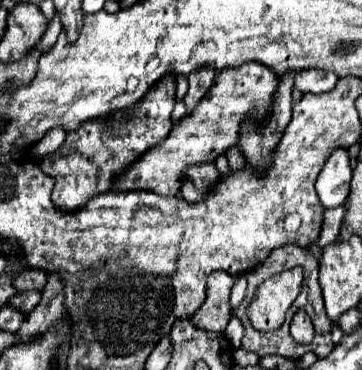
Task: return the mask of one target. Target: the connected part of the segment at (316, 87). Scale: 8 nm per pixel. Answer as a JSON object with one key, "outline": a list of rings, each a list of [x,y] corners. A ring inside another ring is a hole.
{"outline":[[[302,70],[296,74],[294,86],[302,92],[312,92],[312,94],[322,94],[328,92],[336,86],[338,76],[332,72],[322,72],[322,70]]]}

